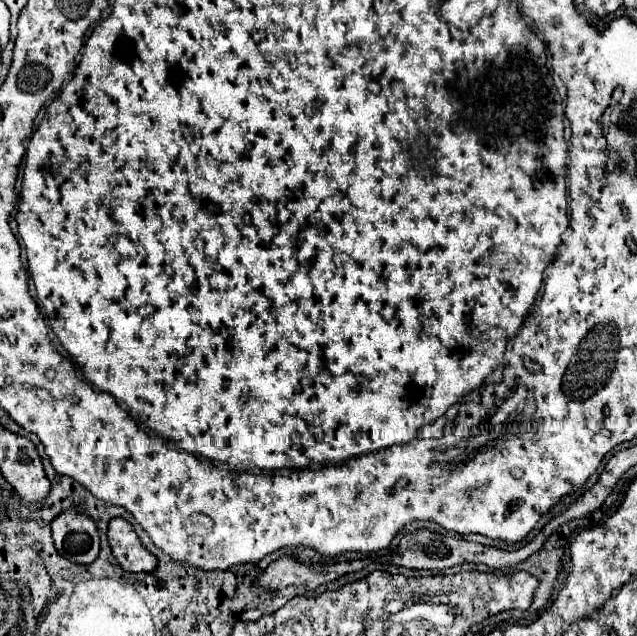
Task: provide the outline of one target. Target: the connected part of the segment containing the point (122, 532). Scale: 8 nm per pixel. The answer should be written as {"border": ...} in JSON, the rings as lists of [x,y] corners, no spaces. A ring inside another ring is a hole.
{"border":[[[112,519],[108,525],[108,541],[112,555],[120,563],[120,567],[128,573],[152,571],[158,561],[156,557],[140,543],[132,525],[126,519]]]}

